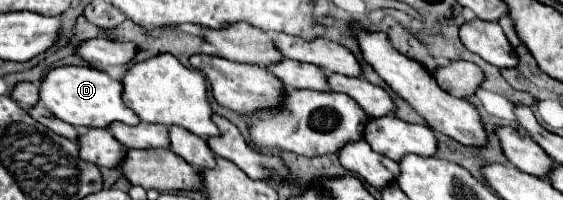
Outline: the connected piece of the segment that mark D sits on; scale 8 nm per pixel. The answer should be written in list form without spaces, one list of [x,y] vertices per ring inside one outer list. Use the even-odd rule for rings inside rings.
[[[65,65],[51,69],[39,87],[39,101],[61,121],[75,127],[107,127],[111,121],[137,125],[137,115],[121,99],[121,81],[87,65]]]

